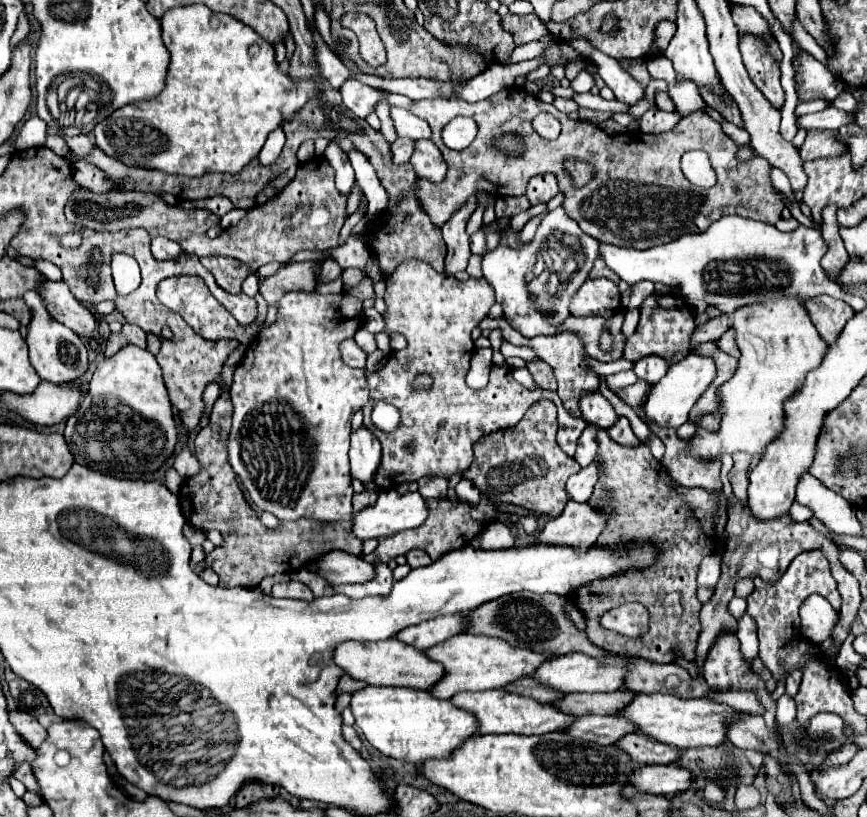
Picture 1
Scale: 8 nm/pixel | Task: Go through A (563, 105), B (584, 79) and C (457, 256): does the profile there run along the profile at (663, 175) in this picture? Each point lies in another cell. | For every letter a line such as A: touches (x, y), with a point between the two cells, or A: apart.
A: touches (559, 110)
B: apart
C: touches (457, 209)

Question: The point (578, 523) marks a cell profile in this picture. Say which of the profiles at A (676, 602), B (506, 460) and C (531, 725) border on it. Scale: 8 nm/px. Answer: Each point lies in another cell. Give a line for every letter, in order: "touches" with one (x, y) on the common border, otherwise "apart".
A: touches (605, 512)
B: touches (563, 510)
C: apart

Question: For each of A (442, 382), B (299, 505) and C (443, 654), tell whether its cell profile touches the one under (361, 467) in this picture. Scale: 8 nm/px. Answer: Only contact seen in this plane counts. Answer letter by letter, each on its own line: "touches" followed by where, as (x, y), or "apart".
A: touches (380, 448)
B: touches (350, 469)
C: apart

